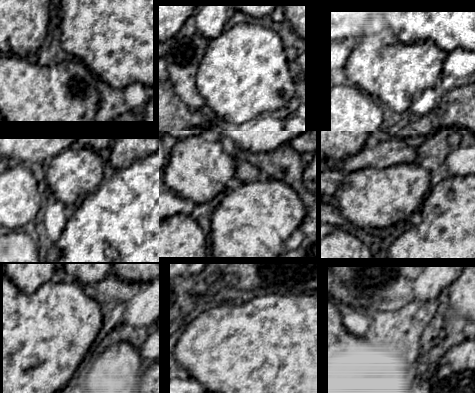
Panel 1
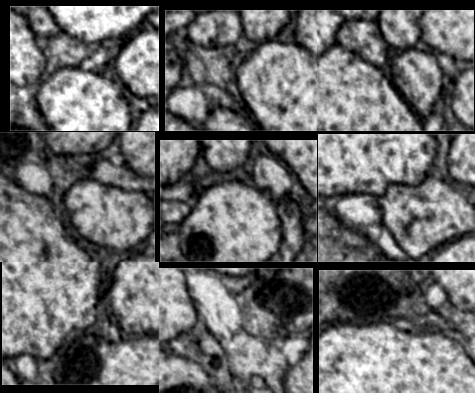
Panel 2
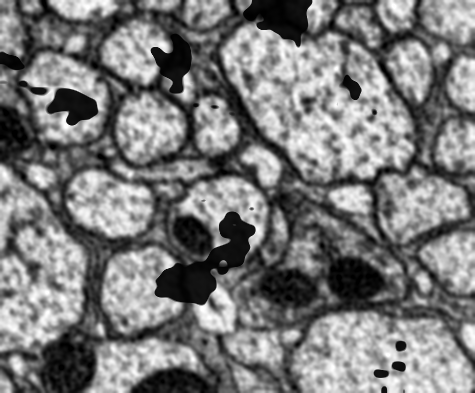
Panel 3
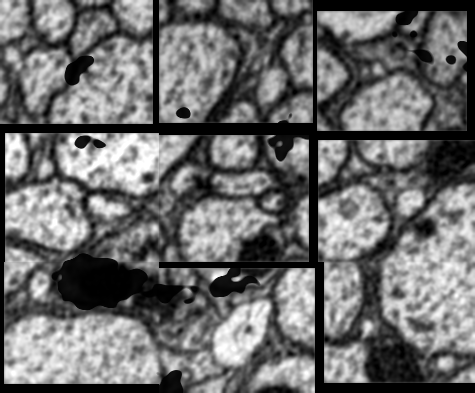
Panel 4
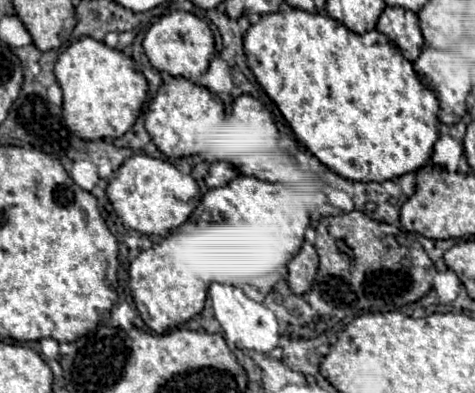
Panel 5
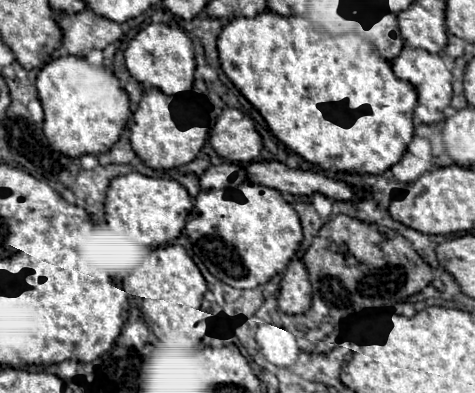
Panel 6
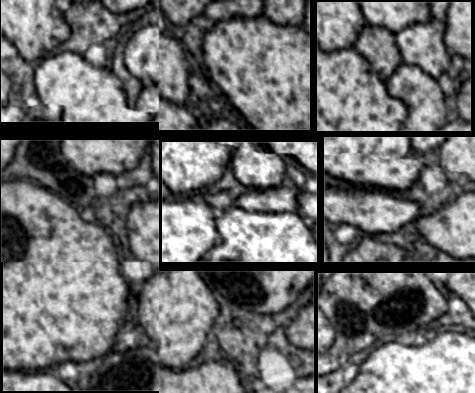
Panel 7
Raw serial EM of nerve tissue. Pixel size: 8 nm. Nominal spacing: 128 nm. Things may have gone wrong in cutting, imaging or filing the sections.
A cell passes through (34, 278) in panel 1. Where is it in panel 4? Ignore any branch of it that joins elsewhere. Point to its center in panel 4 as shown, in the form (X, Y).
(138, 7)

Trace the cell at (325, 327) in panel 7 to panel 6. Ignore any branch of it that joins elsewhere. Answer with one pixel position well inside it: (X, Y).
(296, 296)

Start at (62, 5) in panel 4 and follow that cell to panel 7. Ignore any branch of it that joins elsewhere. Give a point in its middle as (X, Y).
(422, 45)

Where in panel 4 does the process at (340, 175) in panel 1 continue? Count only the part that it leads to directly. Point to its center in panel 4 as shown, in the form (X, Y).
(273, 201)

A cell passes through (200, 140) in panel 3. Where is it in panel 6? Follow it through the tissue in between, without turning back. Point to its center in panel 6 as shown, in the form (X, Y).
(234, 137)

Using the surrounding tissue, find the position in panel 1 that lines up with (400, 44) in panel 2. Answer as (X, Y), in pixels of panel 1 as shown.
(90, 149)

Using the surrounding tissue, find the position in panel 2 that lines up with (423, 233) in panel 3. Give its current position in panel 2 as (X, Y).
(437, 245)

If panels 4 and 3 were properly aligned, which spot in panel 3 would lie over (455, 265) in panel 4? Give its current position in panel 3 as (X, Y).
(13, 264)

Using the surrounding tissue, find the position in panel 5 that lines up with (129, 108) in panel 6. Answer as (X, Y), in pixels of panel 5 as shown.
(151, 95)

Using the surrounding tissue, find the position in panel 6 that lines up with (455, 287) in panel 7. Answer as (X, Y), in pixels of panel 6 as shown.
(443, 260)

